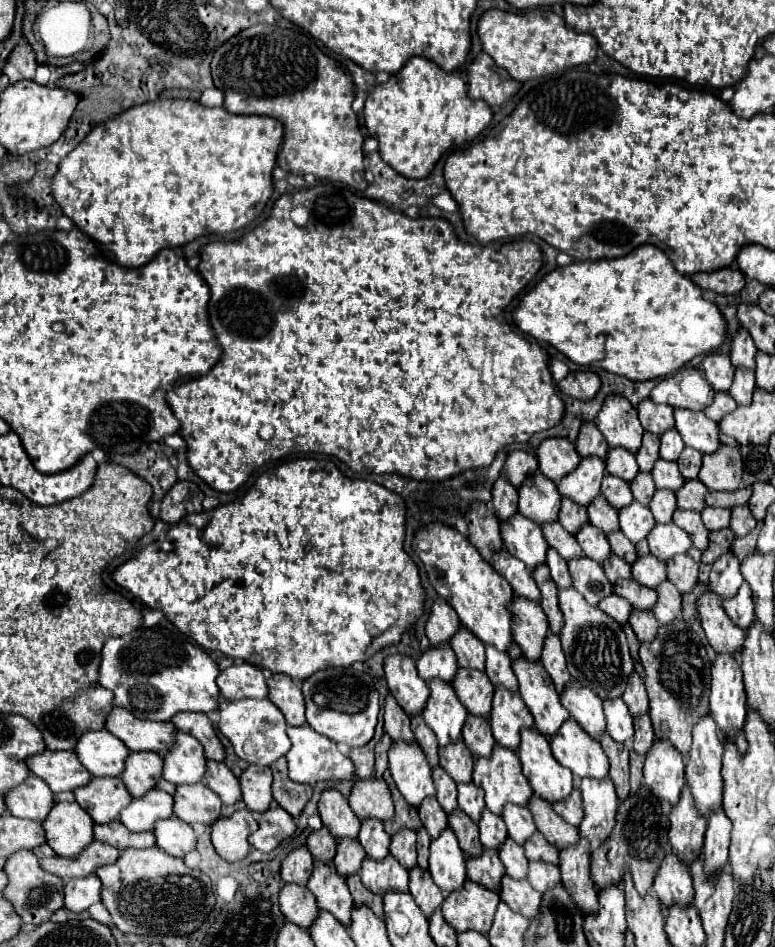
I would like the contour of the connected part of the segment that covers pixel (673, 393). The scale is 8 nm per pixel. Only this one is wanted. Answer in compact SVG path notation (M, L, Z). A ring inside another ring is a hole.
M681 369L677 375L659 381L651 389L651 399L655 403L665 403L671 407L683 407L691 411L703 411L711 405L715 391L707 383L703 371L699 369Z

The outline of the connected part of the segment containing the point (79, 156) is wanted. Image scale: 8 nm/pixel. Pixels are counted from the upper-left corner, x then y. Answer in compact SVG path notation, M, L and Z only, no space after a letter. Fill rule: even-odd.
M157 99L143 105L135 105L99 125L95 125L87 137L71 151L71 155L63 157L59 163L59 169L53 177L51 191L55 201L59 203L61 211L87 235L91 237L101 251L111 259L113 263L119 263L123 267L143 267L149 263L163 247L179 247L195 237L201 237L205 233L229 233L243 229L247 223L251 223L265 207L265 203L271 197L273 191L273 179L271 171L275 167L275 151L279 151L279 135L283 135L283 125L277 119L271 117L255 117L255 115L233 115L225 111L223 107L205 107L197 101L189 99Z

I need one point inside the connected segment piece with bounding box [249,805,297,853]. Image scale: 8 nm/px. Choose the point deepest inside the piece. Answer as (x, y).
(274, 825)

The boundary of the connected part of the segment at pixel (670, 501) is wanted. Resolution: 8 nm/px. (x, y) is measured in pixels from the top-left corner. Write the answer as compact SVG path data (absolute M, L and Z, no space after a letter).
M657 489L649 503L649 509L657 523L671 523L671 515L677 509L675 493L671 489Z

